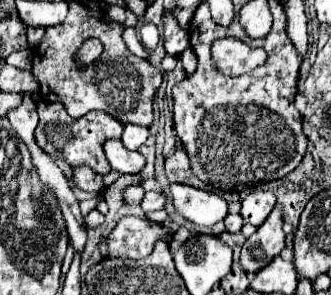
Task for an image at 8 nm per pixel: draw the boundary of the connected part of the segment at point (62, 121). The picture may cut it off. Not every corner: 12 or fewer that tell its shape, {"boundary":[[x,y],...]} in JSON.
{"boundary":[[38,103],[38,147],[68,165],[112,171],[102,145],[122,137],[102,111],[72,119],[60,103]]}

